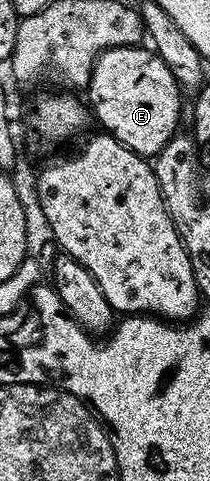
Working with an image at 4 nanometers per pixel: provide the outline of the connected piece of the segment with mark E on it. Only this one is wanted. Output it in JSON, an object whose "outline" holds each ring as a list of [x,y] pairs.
{"outline":[[[135,45],[132,47],[113,47],[108,49],[96,61],[92,69],[92,77],[88,88],[88,107],[93,118],[105,134],[111,135],[116,141],[120,141],[128,149],[132,149],[143,157],[153,157],[168,145],[170,138],[179,130],[178,114],[182,111],[182,99],[178,82],[168,73],[168,65],[160,61],[160,57],[153,50],[145,46]]]}

